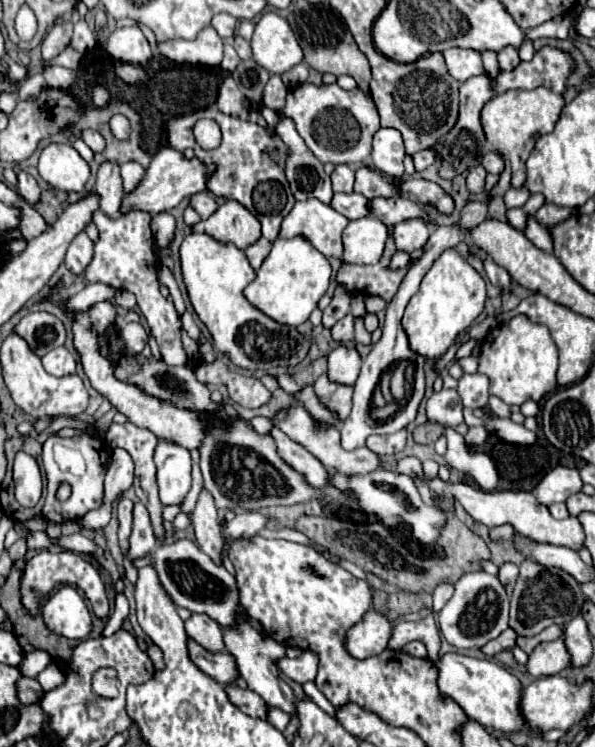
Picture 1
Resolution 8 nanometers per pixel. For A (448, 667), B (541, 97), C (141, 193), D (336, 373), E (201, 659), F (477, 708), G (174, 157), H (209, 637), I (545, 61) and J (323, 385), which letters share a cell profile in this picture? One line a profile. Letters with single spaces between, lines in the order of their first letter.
A F
B
C G
D
E
H
I
J

